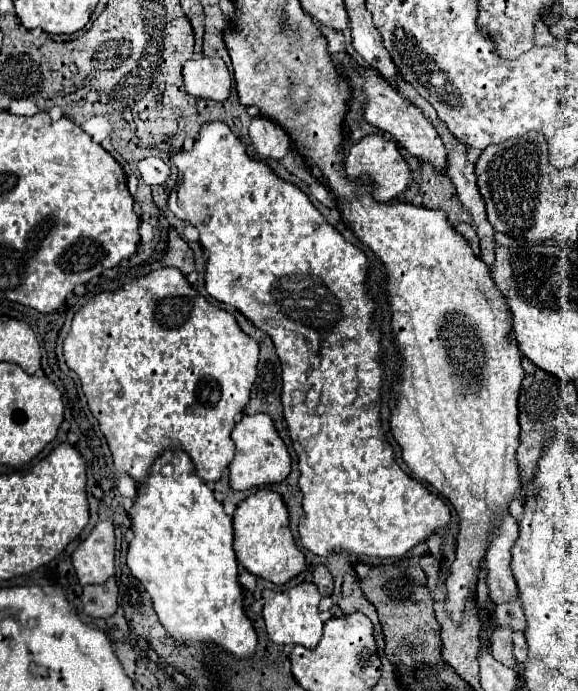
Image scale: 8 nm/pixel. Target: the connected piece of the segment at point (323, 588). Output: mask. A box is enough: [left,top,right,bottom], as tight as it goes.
[313,565,333,597]

